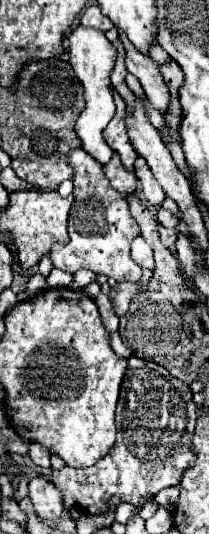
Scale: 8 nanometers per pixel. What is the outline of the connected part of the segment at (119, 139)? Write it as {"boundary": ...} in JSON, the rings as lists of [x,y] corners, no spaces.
{"boundary":[[[112,90],[114,94],[114,102],[116,102],[116,114],[110,120],[110,124],[104,130],[104,138],[108,142],[108,146],[120,156],[122,166],[130,172],[134,172],[134,160],[138,158],[128,134],[126,134],[126,124],[124,124],[124,116],[126,116],[126,102],[120,98],[120,94],[116,90]]]}

